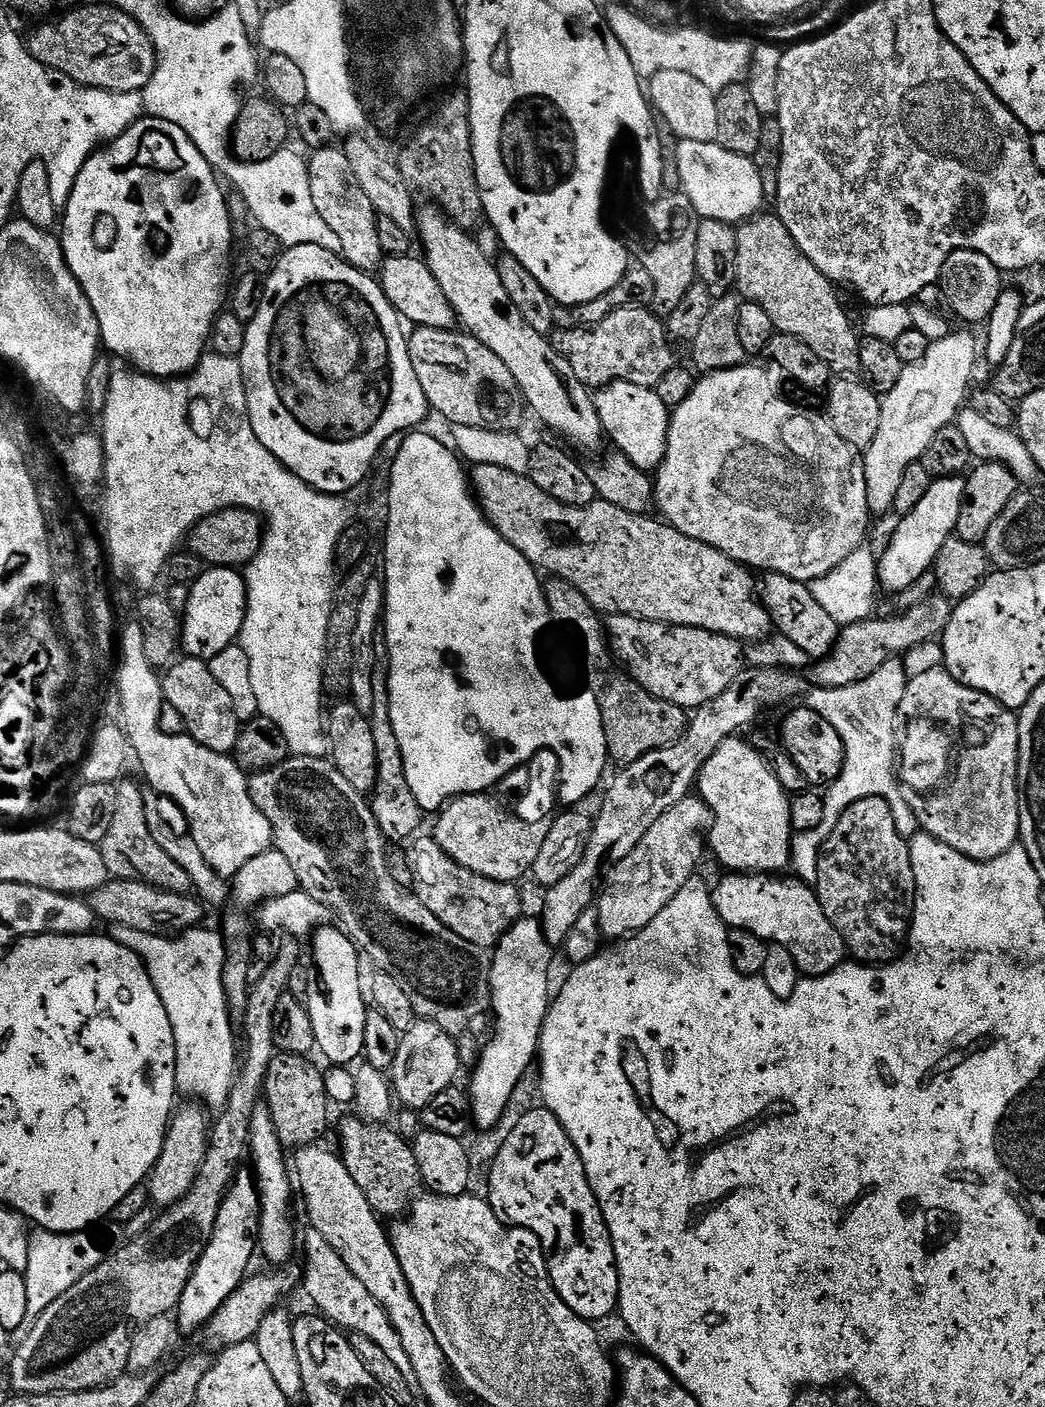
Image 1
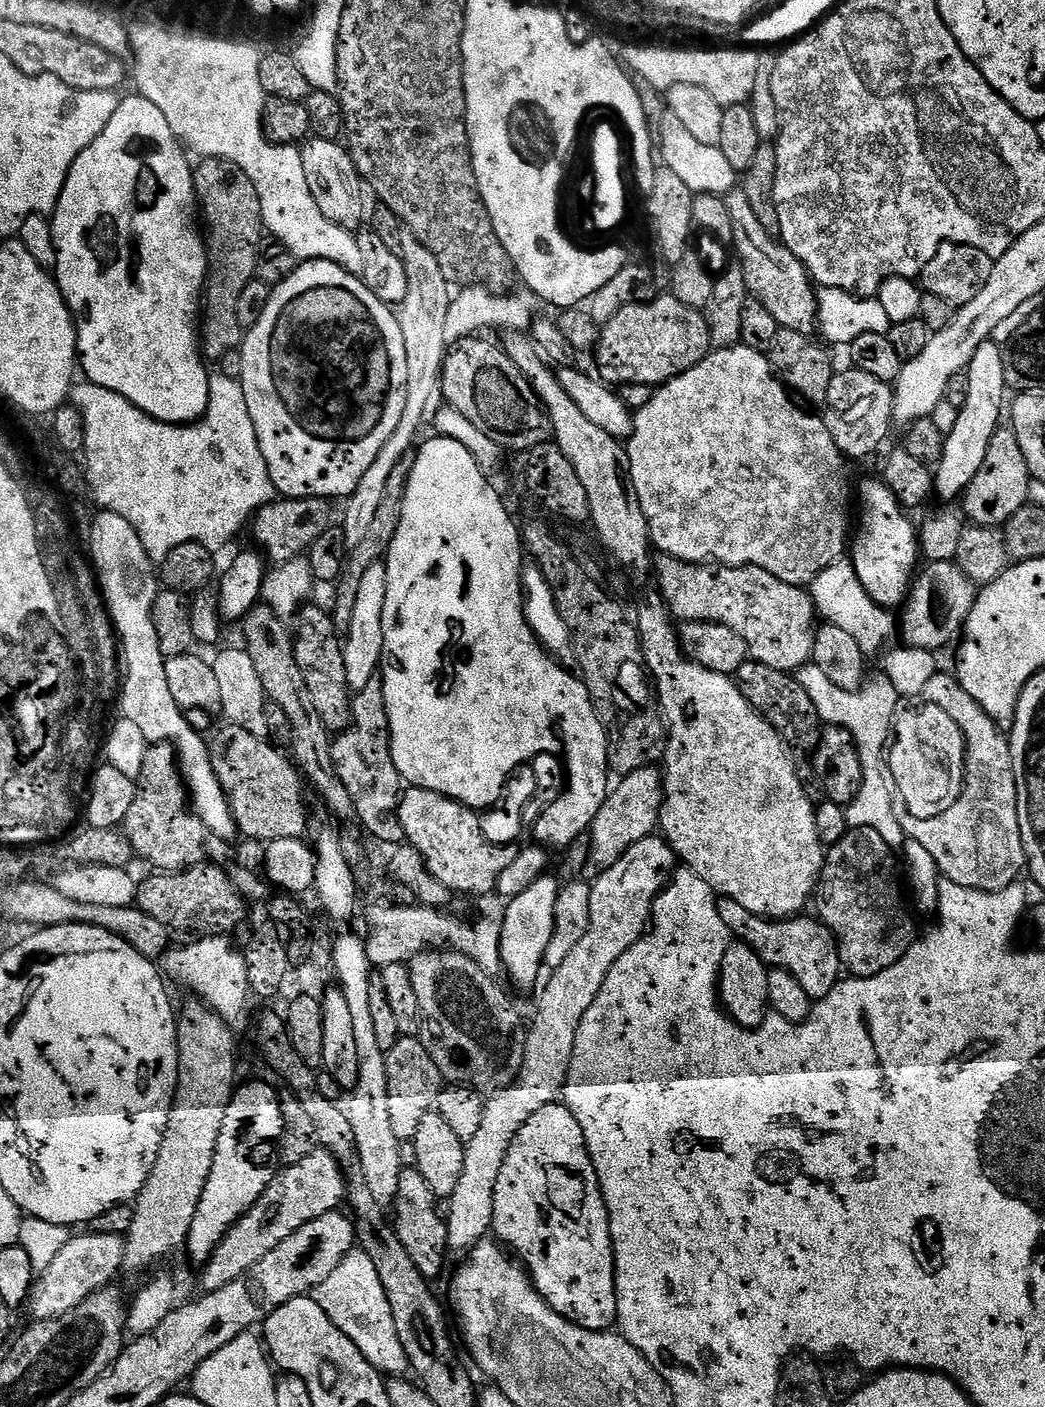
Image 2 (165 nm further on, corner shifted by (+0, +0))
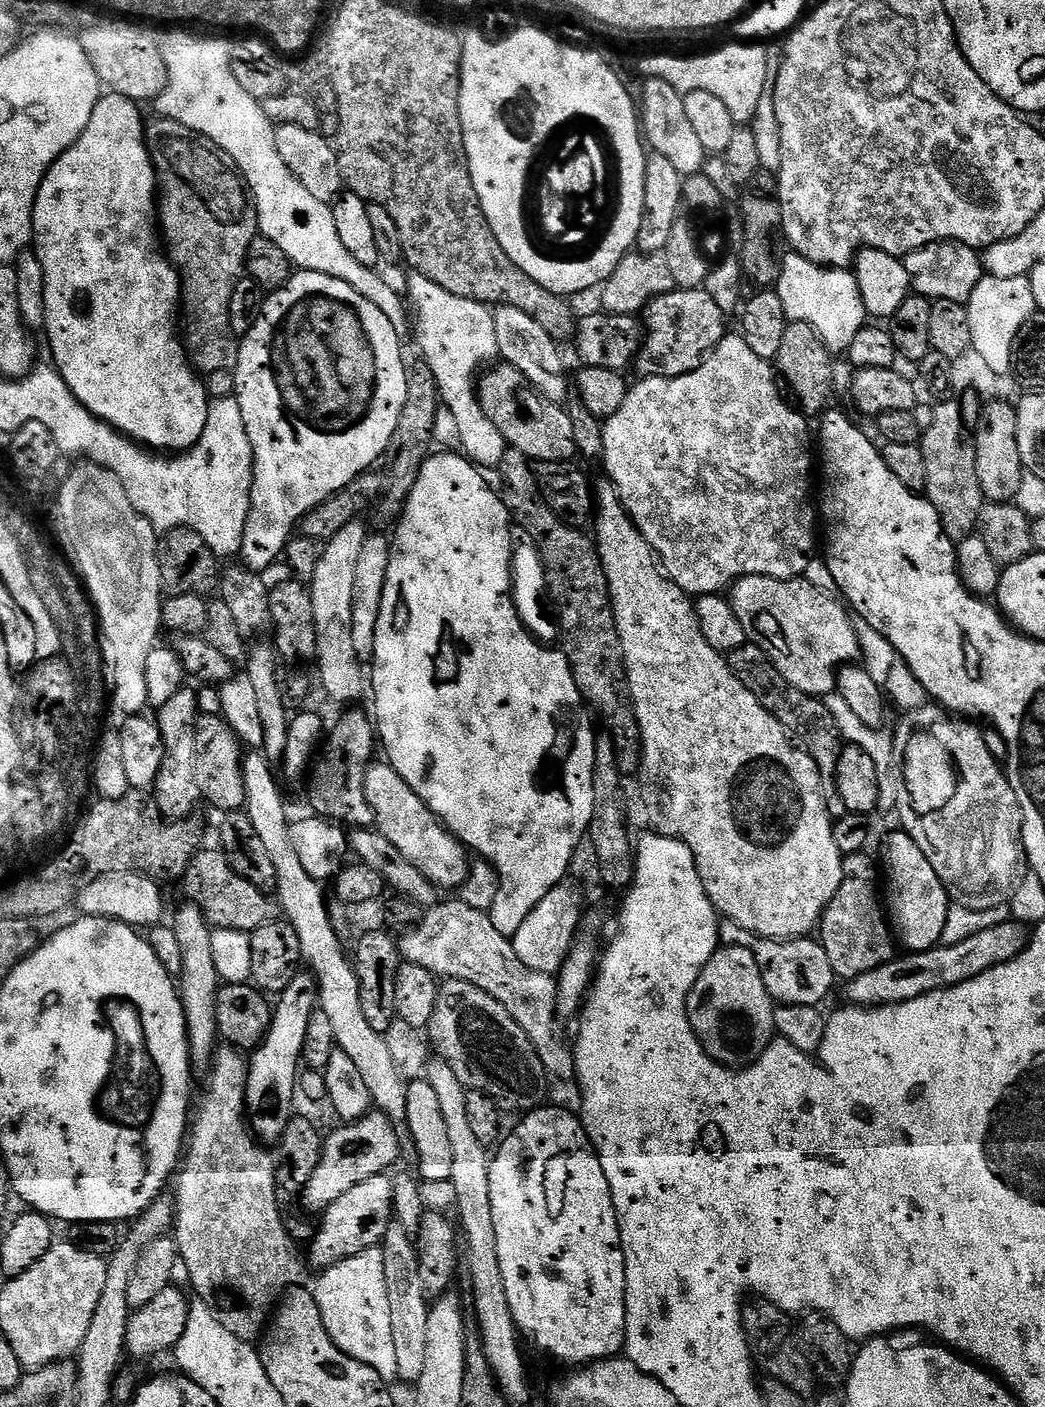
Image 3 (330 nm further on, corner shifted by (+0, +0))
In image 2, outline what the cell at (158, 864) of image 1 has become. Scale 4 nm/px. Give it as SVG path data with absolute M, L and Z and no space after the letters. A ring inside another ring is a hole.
M149 743L146 758L142 758L134 806L130 806L130 814L126 814L122 831L133 853L161 873L185 872L187 868L205 863L204 824L190 807L190 797L172 745Z

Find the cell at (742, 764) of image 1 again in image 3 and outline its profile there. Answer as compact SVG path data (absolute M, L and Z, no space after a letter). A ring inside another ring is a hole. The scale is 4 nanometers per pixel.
M601 478L594 484L594 539L600 561L608 583L608 597L612 599L614 618L618 626L618 638L622 642L624 665L628 671L628 689L632 695L632 705L636 708L636 717L640 723L640 742L642 759L638 781L644 791L644 808L648 811L651 831L661 836L673 836L675 840L686 842L696 856L698 874L702 878L702 886L706 886L706 894L716 908L717 913L725 920L732 920L740 928L752 932L755 936L763 936L766 940L795 940L809 935L808 932L817 927L820 916L826 906L838 894L838 886L842 882L844 857L834 843L832 825L834 823L824 805L824 795L820 789L820 771L818 766L802 750L794 747L790 733L768 713L766 706L746 690L742 682L730 670L727 659L706 642L702 630L698 626L698 618L693 601L688 593L666 575L654 549L646 542L646 538L638 530L638 526L630 518L630 514L620 501L618 490L612 481Z

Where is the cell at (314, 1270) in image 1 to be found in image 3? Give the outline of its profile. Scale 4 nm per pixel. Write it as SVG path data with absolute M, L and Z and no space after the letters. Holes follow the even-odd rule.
M377 1246L370 1250L362 1250L362 1254L354 1254L333 1268L325 1268L314 1285L318 1310L322 1314L322 1322L326 1326L326 1334L350 1358L370 1366L386 1382L395 1381L398 1377L398 1361L394 1351L394 1337L390 1327L390 1297L386 1294L386 1266L384 1265L384 1249Z

